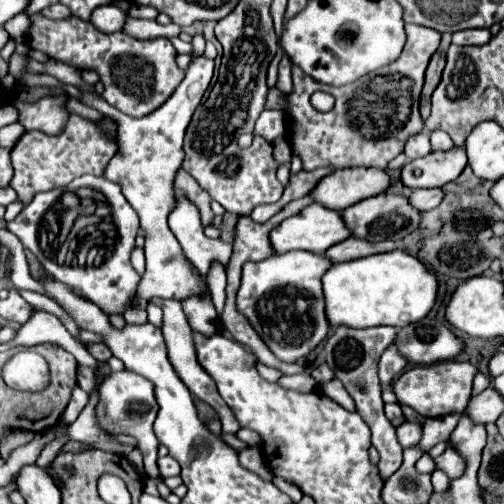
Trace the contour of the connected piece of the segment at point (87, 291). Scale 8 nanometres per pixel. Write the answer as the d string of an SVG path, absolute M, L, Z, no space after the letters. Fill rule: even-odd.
M81 176L75 178L65 188L55 188L49 192L37 194L29 206L13 220L5 224L9 232L13 232L21 244L31 250L37 260L51 272L59 282L71 284L83 290L83 294L95 302L107 314L123 314L131 306L131 298L135 296L139 274L131 266L131 252L135 248L135 236L139 232L139 218L133 212L131 204L121 194L121 186L107 180L105 176Z

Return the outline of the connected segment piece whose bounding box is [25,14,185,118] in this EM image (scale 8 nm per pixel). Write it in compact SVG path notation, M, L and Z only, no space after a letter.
M33 14L29 20L31 28L25 44L31 50L41 50L49 58L65 62L77 70L95 70L105 86L105 100L133 118L147 116L165 104L185 78L185 70L181 70L175 62L177 52L167 38L137 40L125 32L103 34L91 22L85 22L77 16L67 20L49 20L41 14Z

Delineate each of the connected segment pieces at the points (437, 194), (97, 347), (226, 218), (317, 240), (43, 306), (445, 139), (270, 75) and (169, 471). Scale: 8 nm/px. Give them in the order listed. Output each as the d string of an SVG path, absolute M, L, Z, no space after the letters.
M421 188L421 190L413 190L413 194L411 194L411 204L417 208L417 210L421 210L421 212L425 212L425 210L433 210L433 208L437 208L439 204L441 204L441 200L443 200L443 190L441 188Z
M90 343L87 345L88 351L97 361L107 362L112 353L104 343Z
M225 212L223 216L215 216L215 220L213 220L211 226L215 226L215 228L221 230L221 240L233 242L233 224L235 222L237 222L237 216Z
M311 204L305 210L301 210L297 216L279 224L271 232L271 244L273 244L273 250L277 254L289 252L289 250L309 250L309 252L321 254L327 248L331 248L333 244L347 240L349 236L351 236L351 232L349 232L349 228L347 228L339 210L331 210L331 208L325 208L321 204Z
M22 290L20 292L21 296L24 298L26 302L32 305L36 310L45 311L55 315L61 322L63 322L63 326L67 328L67 332L75 338L75 340L79 340L79 328L77 328L77 324L75 324L75 320L63 310L55 301L47 298L44 295L39 293Z
M435 130L431 134L431 146L433 146L433 150L451 150L453 148L453 140L449 138L449 134L445 134L441 130Z
M278 51L269 64L269 72L267 72L267 84L269 84L269 88L273 88L273 86L277 84L278 68L281 58L282 54L280 51Z
M171 456L159 458L159 470L161 470L161 476L163 476L163 478L169 478L169 476L179 476L179 472L181 472L181 468L179 468L177 460L173 460Z

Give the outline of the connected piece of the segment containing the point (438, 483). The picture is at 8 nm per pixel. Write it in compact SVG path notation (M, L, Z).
M435 470L435 472L431 474L431 482L433 482L433 488L435 488L437 492L449 490L449 478L447 478L447 474L441 472L441 470Z

